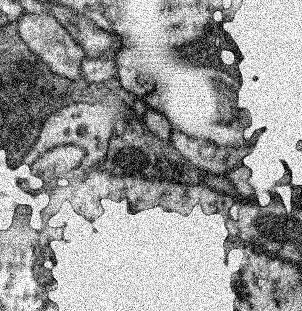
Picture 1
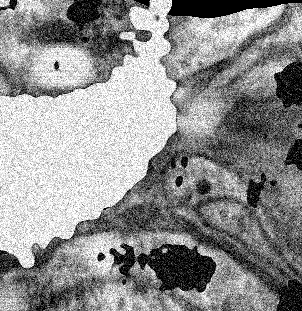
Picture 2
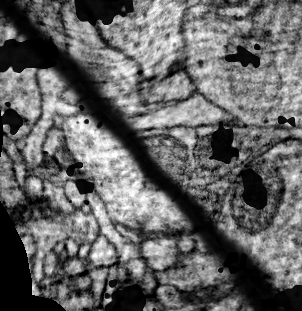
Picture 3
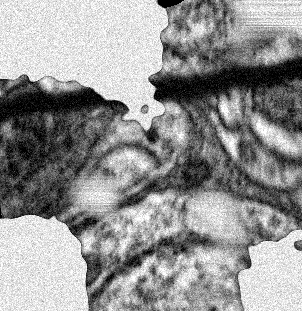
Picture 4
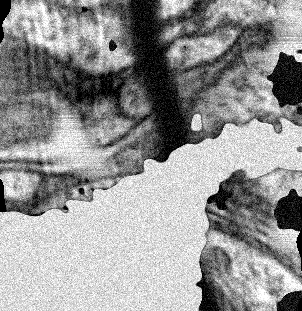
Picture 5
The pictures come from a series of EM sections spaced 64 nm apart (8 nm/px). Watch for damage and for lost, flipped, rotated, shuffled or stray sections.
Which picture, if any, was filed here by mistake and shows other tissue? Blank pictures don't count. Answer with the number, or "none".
3

